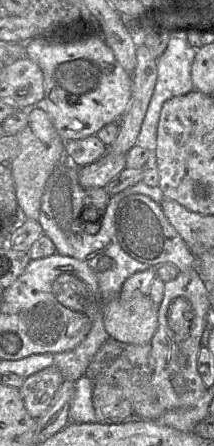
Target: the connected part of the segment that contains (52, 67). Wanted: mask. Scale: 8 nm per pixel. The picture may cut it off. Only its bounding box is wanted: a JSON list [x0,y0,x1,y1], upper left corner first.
[25,35,132,141]

